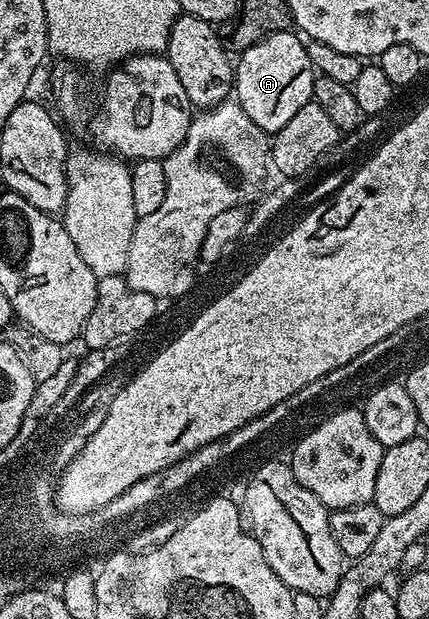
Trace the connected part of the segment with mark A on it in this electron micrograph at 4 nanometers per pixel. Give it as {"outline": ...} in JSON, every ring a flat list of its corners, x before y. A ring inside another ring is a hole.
{"outline":[[291,30,279,31,258,45,239,52,234,63,234,99,240,103,252,124,266,133,275,133,302,109,302,105,313,102,312,84,314,72,308,56,305,40]]}

